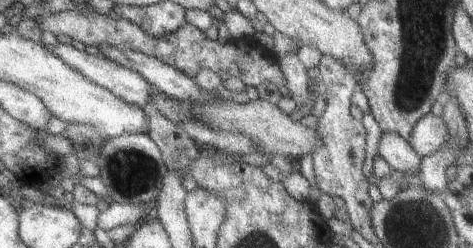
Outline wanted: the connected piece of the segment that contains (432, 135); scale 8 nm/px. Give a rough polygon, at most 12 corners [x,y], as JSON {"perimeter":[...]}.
{"perimeter":[[427,113],[407,143],[420,158],[447,141],[441,118]]}

